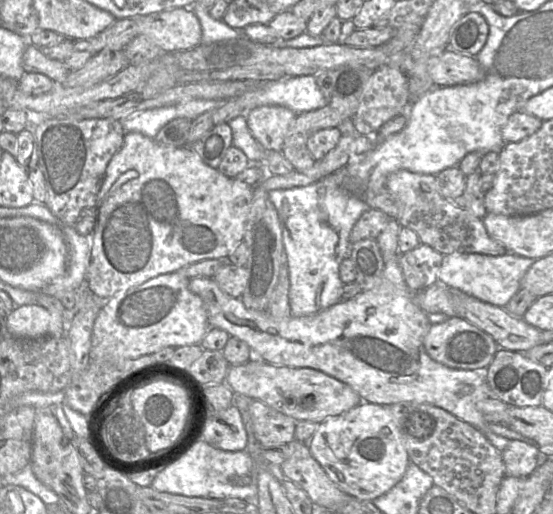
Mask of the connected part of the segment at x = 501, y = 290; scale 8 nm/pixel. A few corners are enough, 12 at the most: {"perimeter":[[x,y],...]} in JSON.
{"perimeter":[[445,255],[438,282],[505,307],[537,259]]}

